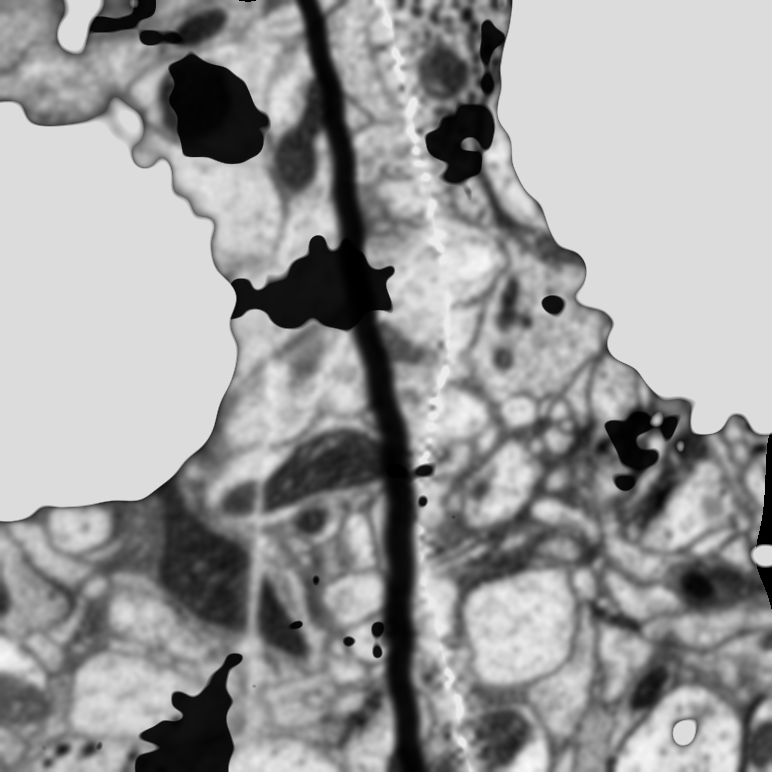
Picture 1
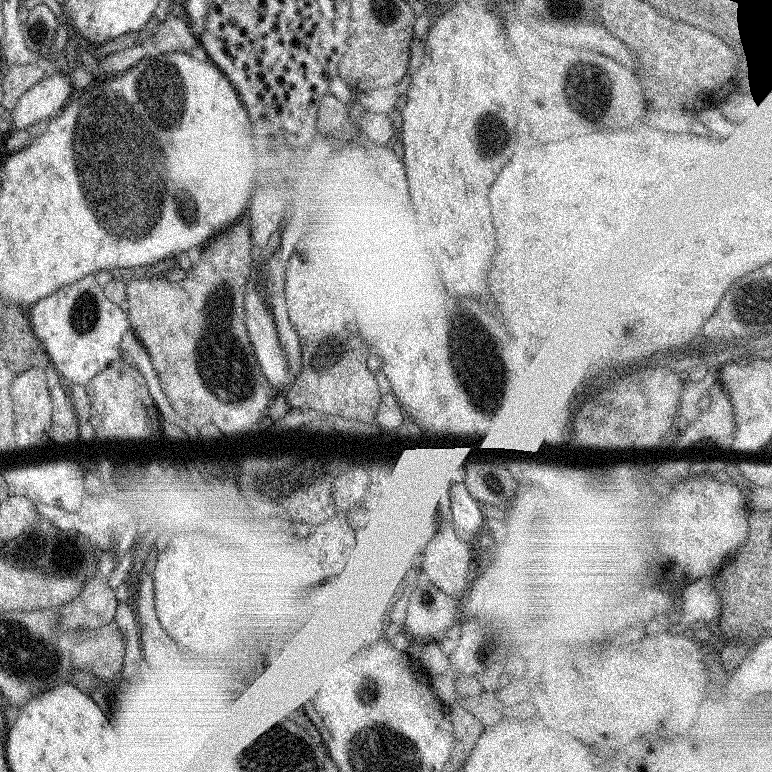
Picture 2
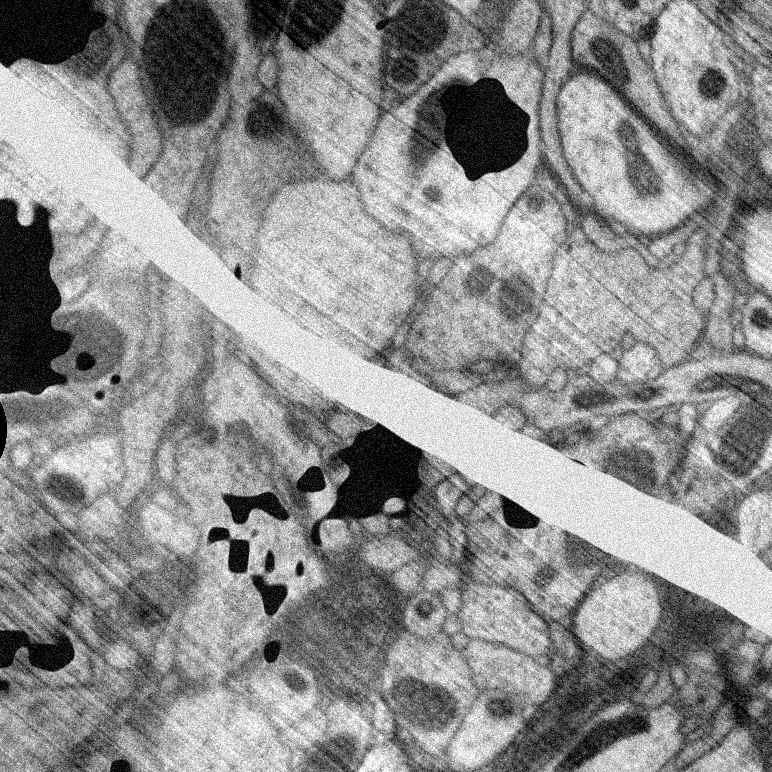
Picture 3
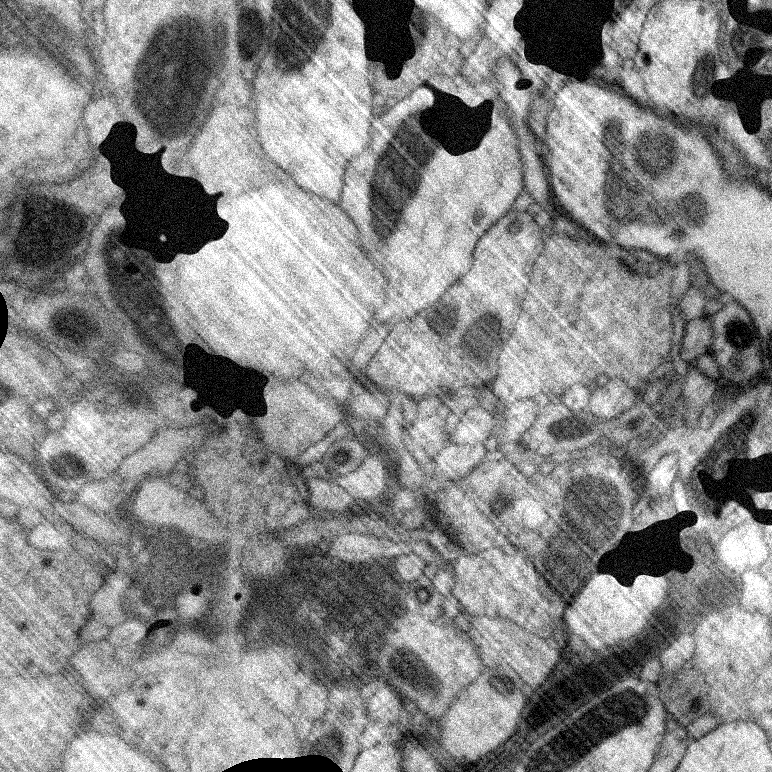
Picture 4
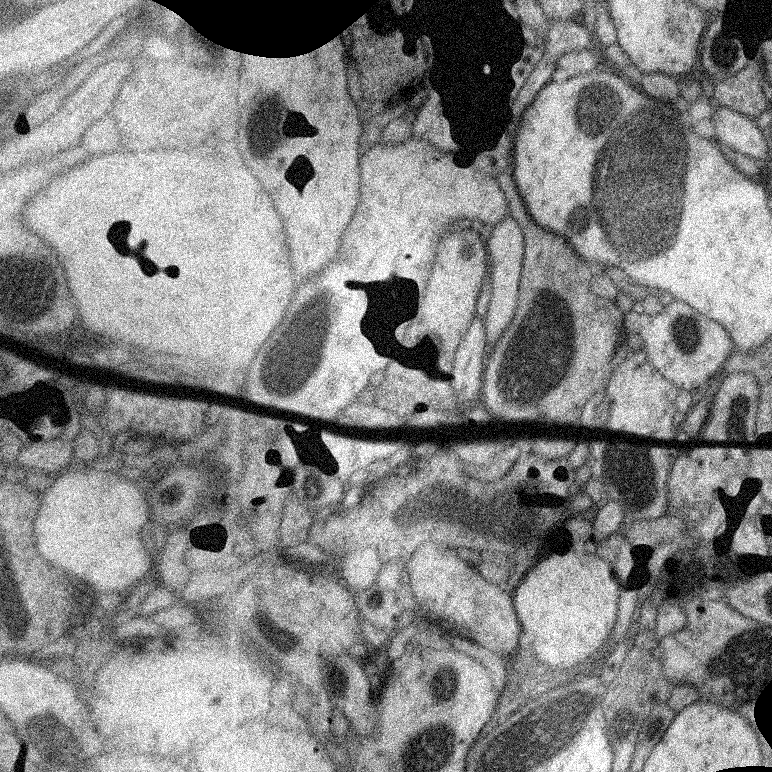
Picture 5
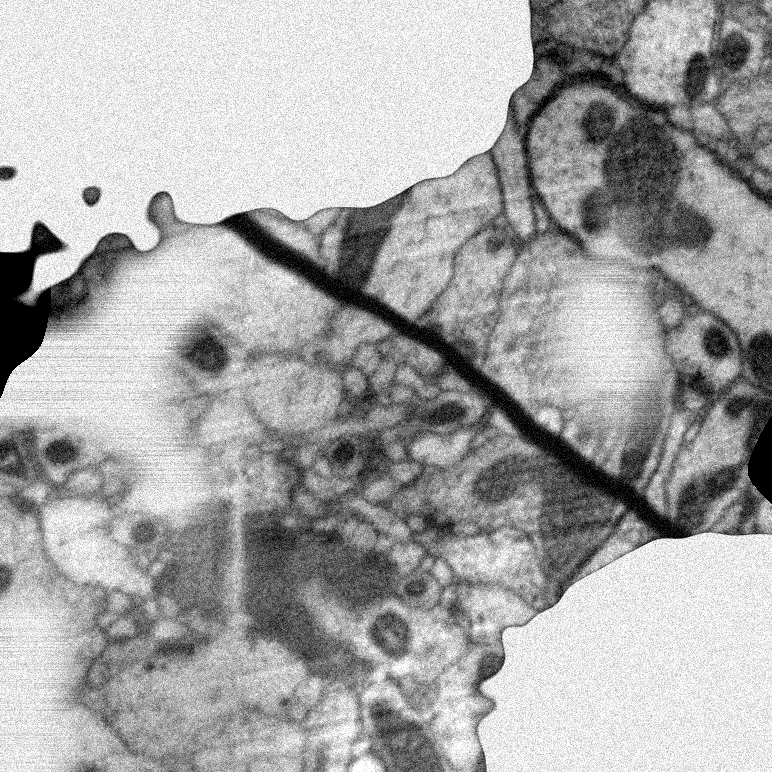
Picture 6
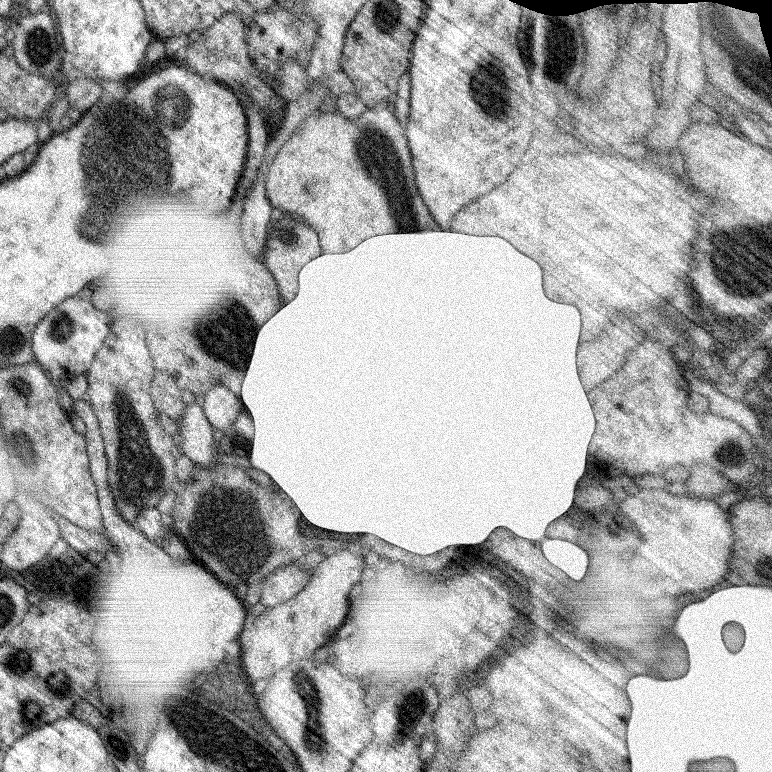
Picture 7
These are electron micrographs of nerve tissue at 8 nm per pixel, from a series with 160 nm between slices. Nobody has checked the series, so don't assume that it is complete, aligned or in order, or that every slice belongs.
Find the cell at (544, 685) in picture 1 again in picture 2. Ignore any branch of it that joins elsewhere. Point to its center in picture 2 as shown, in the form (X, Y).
(162, 655)

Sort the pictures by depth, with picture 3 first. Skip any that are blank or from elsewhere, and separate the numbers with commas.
3, 4, 6, 7, 5, 2, 1

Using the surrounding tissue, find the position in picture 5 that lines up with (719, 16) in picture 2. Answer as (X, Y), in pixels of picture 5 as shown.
(27, 28)

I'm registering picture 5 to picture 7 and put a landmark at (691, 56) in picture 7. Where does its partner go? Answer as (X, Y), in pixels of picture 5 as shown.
(79, 62)

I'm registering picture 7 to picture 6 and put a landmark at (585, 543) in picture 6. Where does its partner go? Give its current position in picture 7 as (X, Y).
(200, 564)

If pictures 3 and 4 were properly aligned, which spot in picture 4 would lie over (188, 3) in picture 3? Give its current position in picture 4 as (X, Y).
(178, 18)

